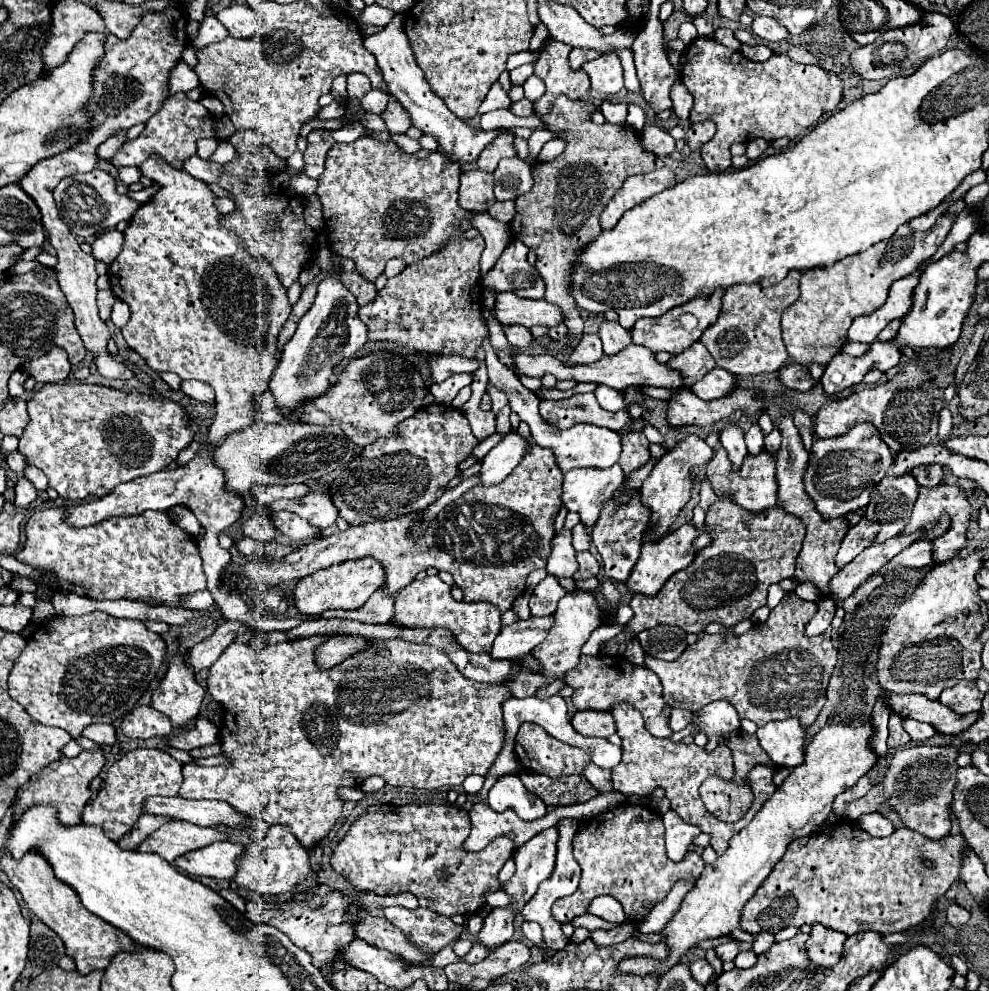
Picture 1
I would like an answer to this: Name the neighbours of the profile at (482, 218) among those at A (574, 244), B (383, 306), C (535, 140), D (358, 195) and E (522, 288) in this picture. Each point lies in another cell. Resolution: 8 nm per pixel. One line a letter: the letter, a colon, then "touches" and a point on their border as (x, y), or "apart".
A: touches (510, 230)
B: touches (480, 257)
C: apart
D: touches (470, 220)
E: touches (498, 257)

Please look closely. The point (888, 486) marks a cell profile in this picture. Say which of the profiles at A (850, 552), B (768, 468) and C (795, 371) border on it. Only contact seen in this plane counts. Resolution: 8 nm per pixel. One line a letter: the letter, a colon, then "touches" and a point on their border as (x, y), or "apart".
A: touches (874, 524)
B: apart
C: apart

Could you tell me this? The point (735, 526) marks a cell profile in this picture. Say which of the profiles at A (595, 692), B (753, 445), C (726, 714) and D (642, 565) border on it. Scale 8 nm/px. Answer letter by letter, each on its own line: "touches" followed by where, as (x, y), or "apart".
A: touches (612, 655)
B: apart
C: apart
D: touches (667, 579)

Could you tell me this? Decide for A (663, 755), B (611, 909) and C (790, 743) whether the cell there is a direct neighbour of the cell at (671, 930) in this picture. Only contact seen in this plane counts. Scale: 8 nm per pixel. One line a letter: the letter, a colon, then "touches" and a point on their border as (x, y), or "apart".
A: touches (748, 823)
B: apart
C: touches (803, 758)

